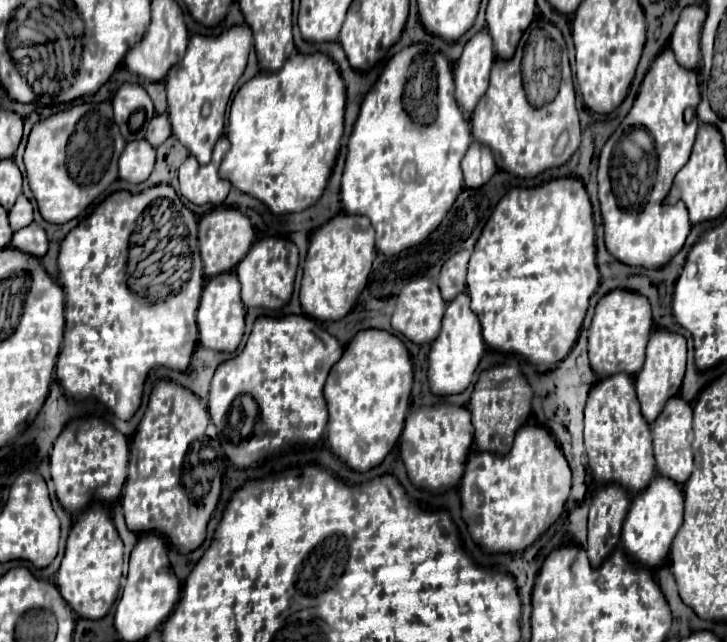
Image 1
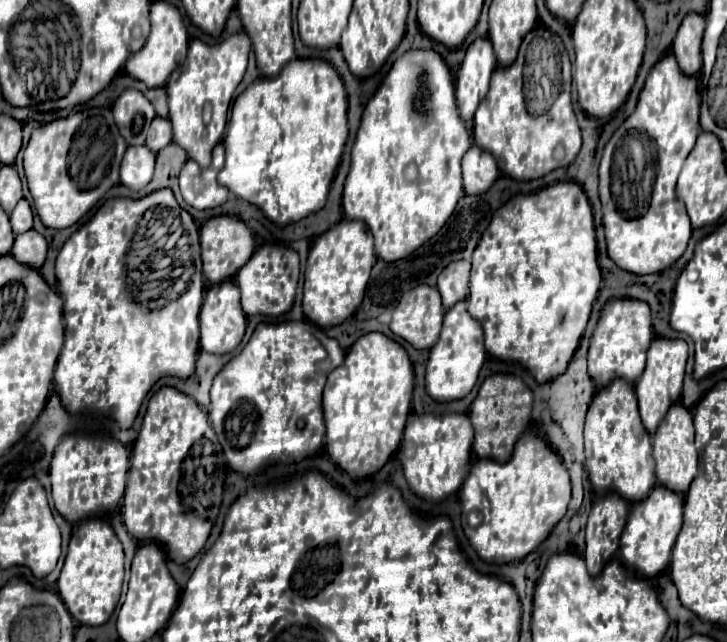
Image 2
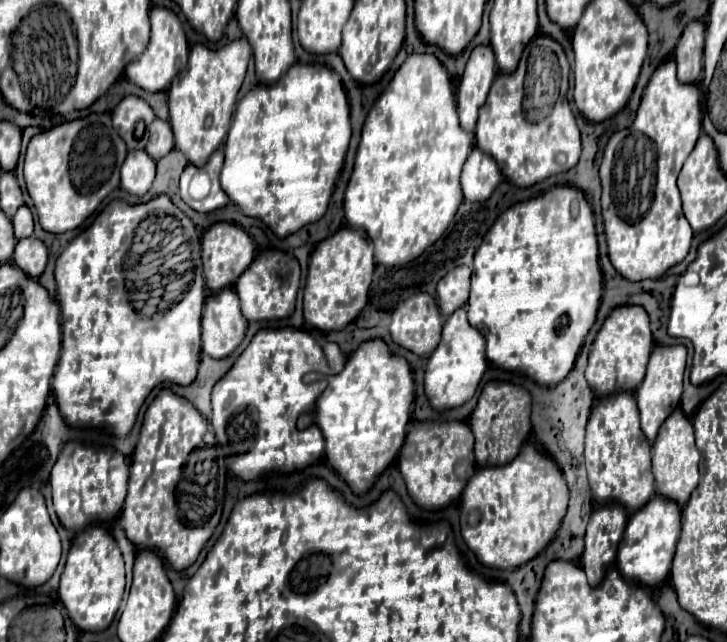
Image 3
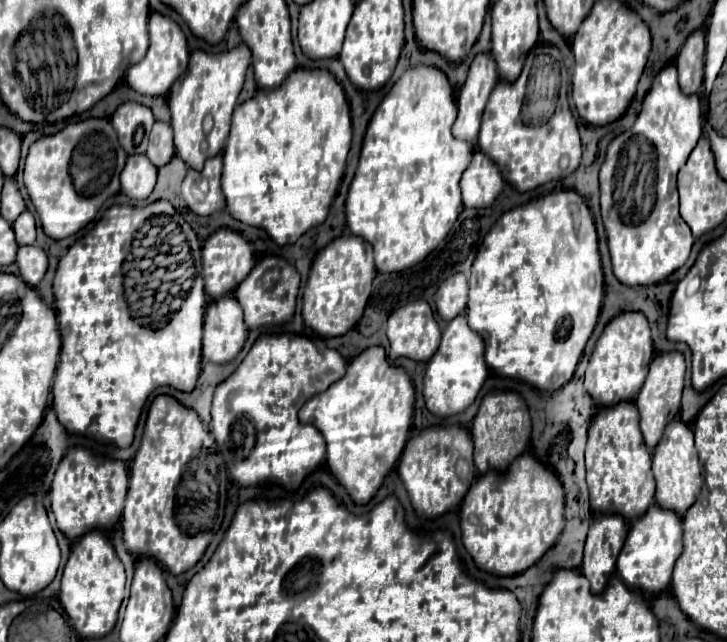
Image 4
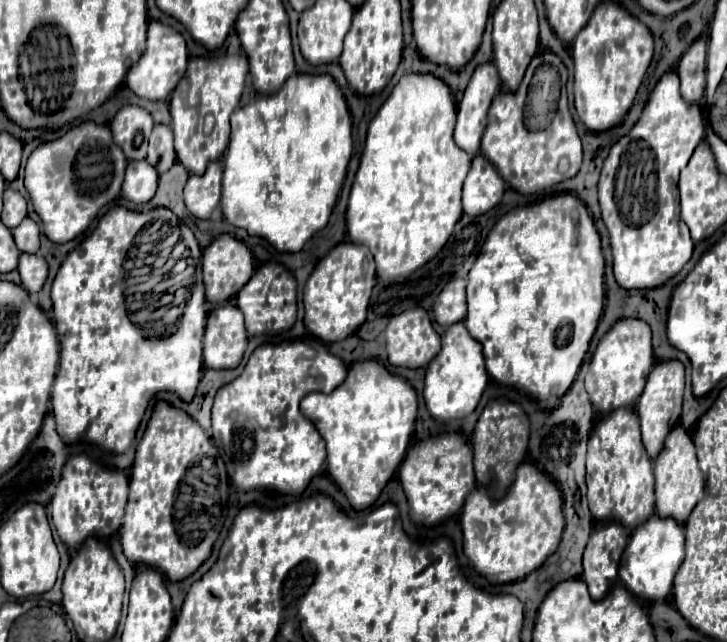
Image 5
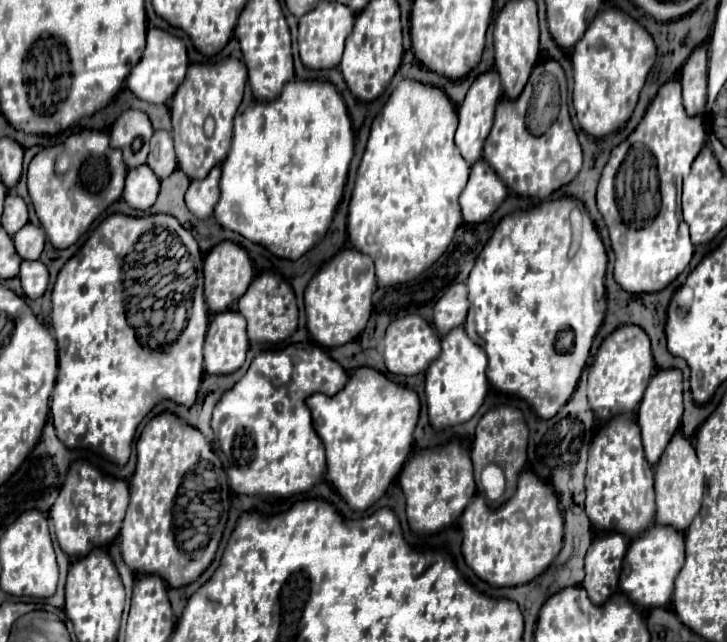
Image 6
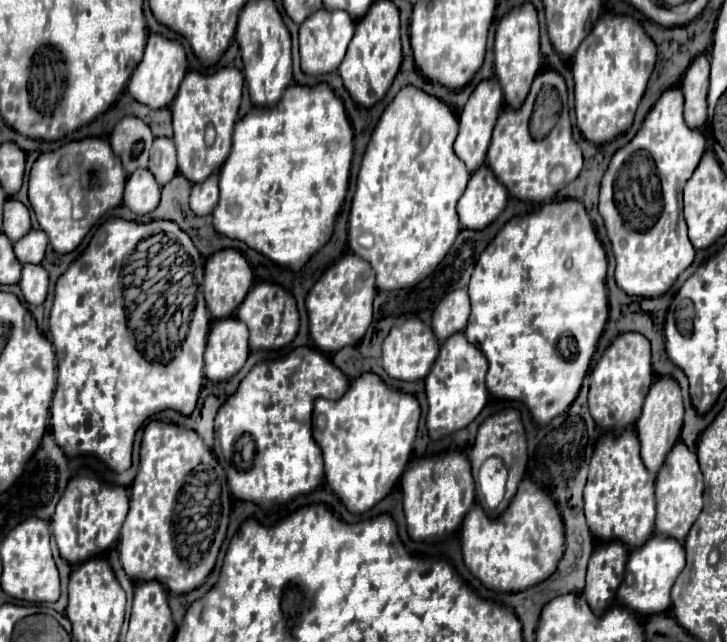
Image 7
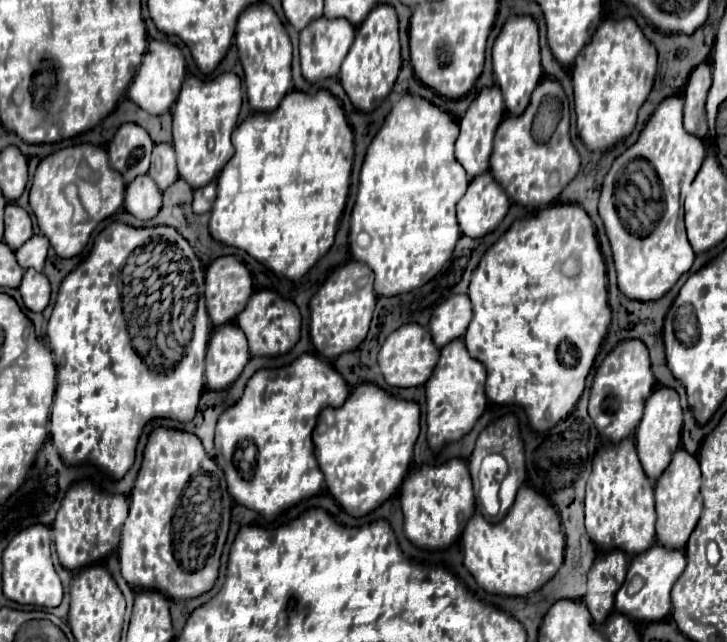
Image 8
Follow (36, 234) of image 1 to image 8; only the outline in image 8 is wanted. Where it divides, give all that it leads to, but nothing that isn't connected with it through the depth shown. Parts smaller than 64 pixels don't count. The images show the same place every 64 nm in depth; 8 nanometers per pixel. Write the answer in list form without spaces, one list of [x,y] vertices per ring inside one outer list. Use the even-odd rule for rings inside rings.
[[[28,268],[24,272],[24,278],[22,278],[22,284],[20,284],[18,290],[22,294],[26,308],[30,308],[34,312],[42,312],[48,306],[50,282],[48,282],[46,274],[32,272],[32,268]]]

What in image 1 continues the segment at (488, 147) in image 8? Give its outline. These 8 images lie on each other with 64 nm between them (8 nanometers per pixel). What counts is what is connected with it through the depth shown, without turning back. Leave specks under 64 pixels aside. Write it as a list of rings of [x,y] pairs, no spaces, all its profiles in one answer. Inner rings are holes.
[[[486,30],[474,34],[466,46],[458,62],[454,64],[454,96],[466,116],[472,114],[474,106],[482,98],[488,88],[490,66],[496,60],[492,38]]]

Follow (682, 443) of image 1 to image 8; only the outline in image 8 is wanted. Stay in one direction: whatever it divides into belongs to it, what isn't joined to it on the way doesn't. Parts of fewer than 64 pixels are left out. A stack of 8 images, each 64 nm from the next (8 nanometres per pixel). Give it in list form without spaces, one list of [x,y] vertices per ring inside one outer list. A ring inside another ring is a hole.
[[[678,448],[672,454],[672,462],[656,480],[656,538],[666,548],[680,548],[684,550],[690,532],[694,530],[700,514],[702,514],[702,494],[700,494],[700,466],[696,456]]]

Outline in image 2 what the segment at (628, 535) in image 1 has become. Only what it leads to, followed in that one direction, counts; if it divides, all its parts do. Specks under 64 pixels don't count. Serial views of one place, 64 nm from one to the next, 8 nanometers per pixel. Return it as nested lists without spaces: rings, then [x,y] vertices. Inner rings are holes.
[[[662,484],[654,486],[644,500],[632,504],[628,522],[620,536],[620,560],[646,578],[664,572],[670,562],[670,550],[682,528],[682,506],[684,498],[678,492],[664,488]]]

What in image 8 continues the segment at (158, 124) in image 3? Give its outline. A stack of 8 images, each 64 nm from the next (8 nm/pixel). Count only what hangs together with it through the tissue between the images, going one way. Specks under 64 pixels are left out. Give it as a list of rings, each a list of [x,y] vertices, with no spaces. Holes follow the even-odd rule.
[[[154,144],[152,150],[152,164],[148,174],[152,180],[158,184],[160,190],[166,190],[172,182],[178,180],[178,170],[176,170],[176,154],[172,144]]]

